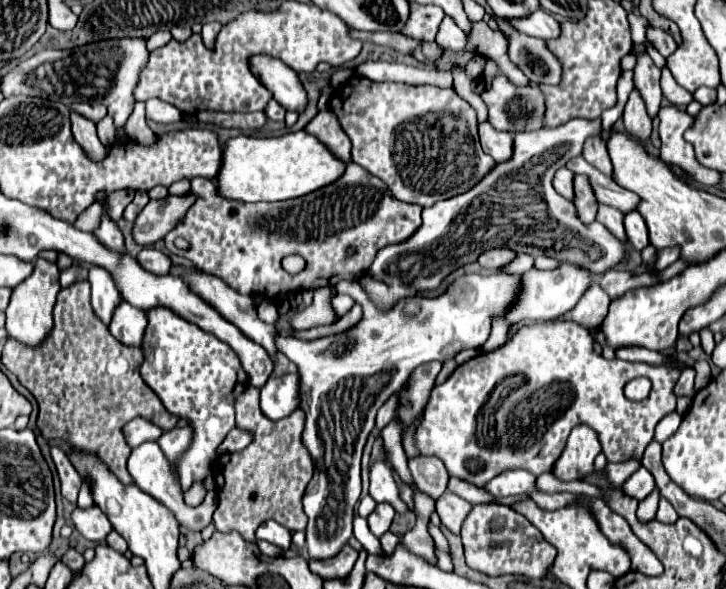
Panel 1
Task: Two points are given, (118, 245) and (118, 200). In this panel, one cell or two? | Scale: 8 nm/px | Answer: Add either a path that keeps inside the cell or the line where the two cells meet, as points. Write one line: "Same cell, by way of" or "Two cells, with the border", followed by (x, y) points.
Two cells, with the border (105, 209), (107, 211), (107, 215), (109, 215), (109, 217), (116, 223)

